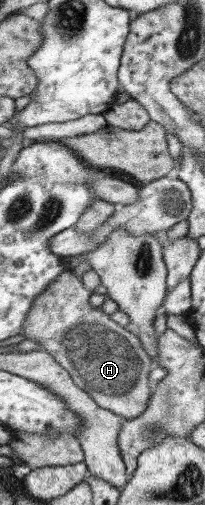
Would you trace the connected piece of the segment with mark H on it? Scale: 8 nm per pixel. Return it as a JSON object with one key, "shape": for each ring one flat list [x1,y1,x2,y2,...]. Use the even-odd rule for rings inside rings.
{"shape":[[64,270,55,279,51,280,51,283,42,290,41,293,37,294,37,297,34,297,33,304,30,305,28,312,25,316,25,321,23,322,21,328,21,334,24,334,25,338,28,340,33,340,36,342,37,346,41,350,45,350,52,356,52,358,62,367,64,370,68,371,68,374,71,376,73,383,77,387,81,387,83,391,86,391,92,398,93,402,99,407,106,411,109,411,112,414,125,420,132,420,137,418,148,406,149,398,152,393,153,385,148,380,147,374,152,369,152,360,144,352,141,347,139,338,136,336,136,325,135,324,126,324,126,326,120,326,116,324,107,314,102,312,100,307,93,307,89,303,89,298,91,291,86,290,85,285,81,282,81,279,76,277,71,270]]}

